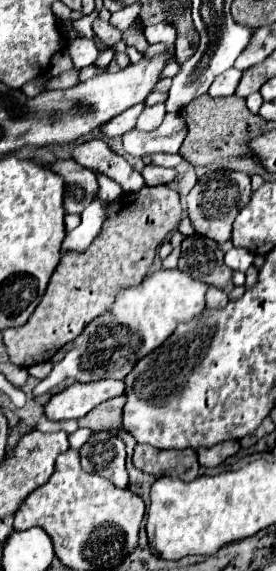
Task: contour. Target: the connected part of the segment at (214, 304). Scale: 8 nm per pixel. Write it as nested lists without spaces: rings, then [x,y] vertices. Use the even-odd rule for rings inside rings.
[[[210,286],[208,292],[206,292],[206,306],[208,306],[208,308],[222,308],[222,306],[226,306],[226,304],[228,304],[226,292],[222,292],[220,288]]]

